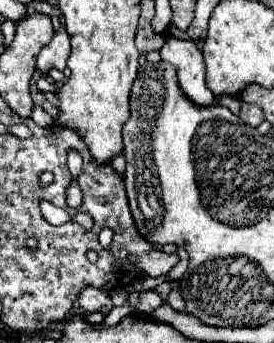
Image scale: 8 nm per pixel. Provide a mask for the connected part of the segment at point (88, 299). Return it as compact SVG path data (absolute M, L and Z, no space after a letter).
M82 288L80 292L80 298L78 298L78 304L86 310L86 312L102 312L104 316L112 310L112 300L110 296L100 290L100 288Z

